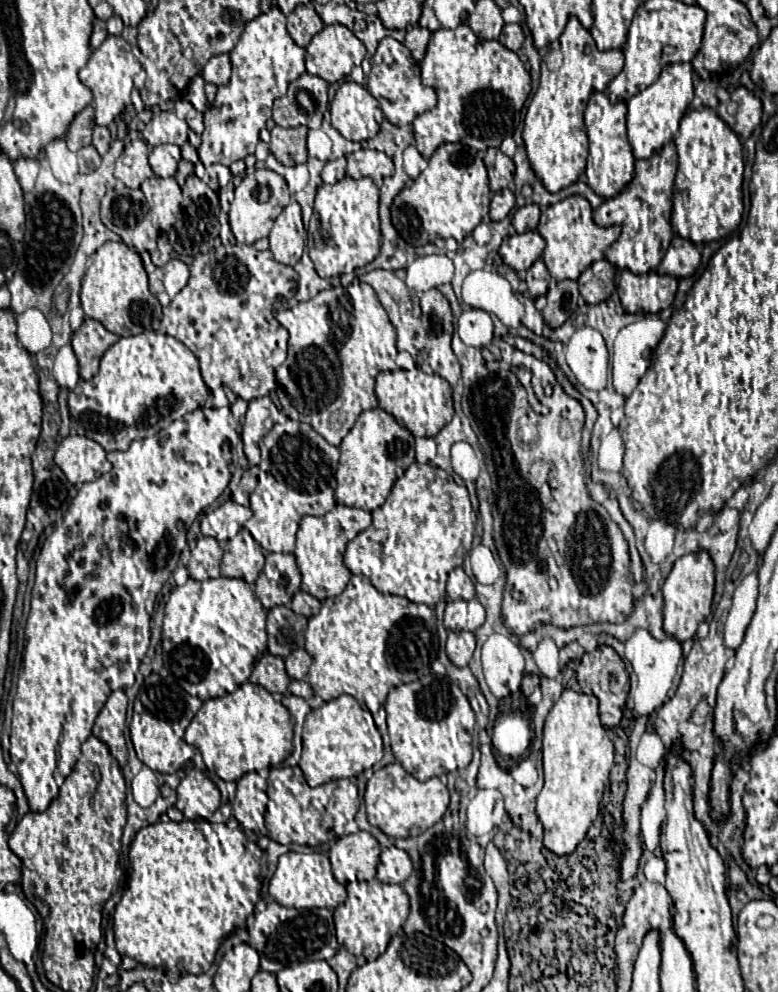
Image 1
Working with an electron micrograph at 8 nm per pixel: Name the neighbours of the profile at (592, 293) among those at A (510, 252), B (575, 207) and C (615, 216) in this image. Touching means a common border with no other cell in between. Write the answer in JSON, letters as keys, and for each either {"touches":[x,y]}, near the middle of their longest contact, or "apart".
{"A":"apart","B":{"touches":[588,267]},"C":{"touches":[609,262]}}

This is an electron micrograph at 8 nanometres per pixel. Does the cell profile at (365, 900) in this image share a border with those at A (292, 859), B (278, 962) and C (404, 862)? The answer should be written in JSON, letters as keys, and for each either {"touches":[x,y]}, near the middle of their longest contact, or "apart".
{"A":{"touches":[344,900]},"B":{"touches":[335,930]},"C":{"touches":[388,883]}}

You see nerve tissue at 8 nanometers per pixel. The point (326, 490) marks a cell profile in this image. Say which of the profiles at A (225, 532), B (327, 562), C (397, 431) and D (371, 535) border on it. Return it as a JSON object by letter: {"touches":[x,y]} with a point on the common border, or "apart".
{"A":{"touches":[251,517]},"B":{"touches":[302,519]},"C":{"touches":[335,475]},"D":"apart"}

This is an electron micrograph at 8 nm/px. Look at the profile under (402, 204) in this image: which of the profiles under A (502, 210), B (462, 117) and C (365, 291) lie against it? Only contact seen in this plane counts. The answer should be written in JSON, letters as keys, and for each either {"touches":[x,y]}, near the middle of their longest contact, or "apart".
{"A":{"touches":[489,206]},"B":{"touches":[456,142]},"C":"apart"}

